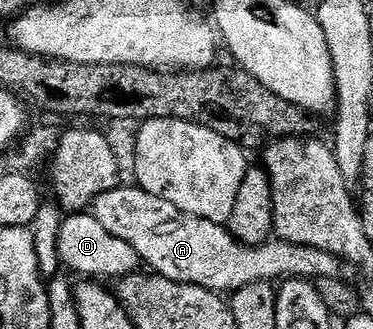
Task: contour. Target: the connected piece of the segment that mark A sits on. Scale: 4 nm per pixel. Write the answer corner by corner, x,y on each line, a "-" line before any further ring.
118,186
111,192
104,193
96,198
92,208
92,214
103,225
109,234
127,242
137,252
142,263
149,267
154,273
163,276
167,280
175,280
191,286
203,287
220,294
236,292
251,283
279,282
303,278
306,280
318,280
325,277
340,277
345,269
341,259
333,254
323,252
321,249
307,248
301,245
291,244
278,238
270,239
261,246
247,246
235,240
228,229
222,224
203,220
199,217
191,217
175,204
152,196
151,193
141,187

